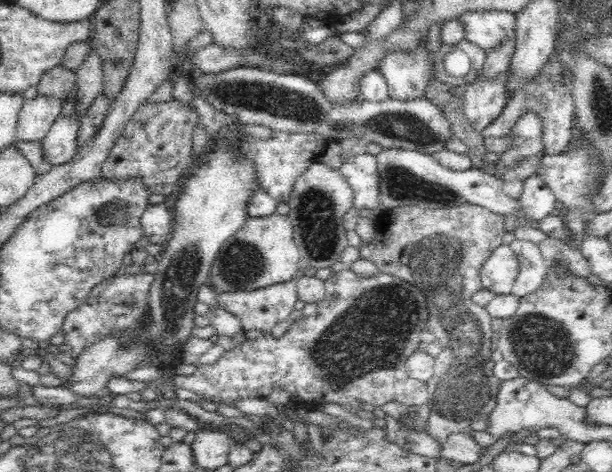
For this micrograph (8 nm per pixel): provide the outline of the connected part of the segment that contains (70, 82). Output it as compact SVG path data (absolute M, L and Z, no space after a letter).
M57 65L49 69L38 84L39 94L67 100L76 89L77 75L73 70Z

